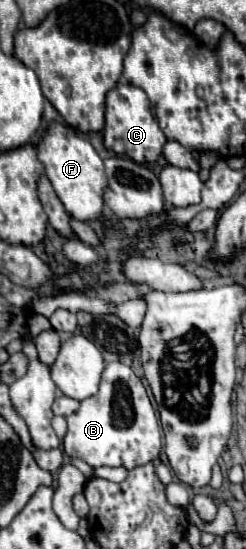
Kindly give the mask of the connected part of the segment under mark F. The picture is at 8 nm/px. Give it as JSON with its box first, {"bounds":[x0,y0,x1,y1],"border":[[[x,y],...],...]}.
{"bounds":[39,124,107,222],"border":[[[51,124],[39,142],[39,160],[45,166],[45,176],[51,180],[65,210],[79,222],[99,220],[103,212],[103,194],[107,188],[105,166],[95,148],[79,134],[69,132],[63,124]]]}

